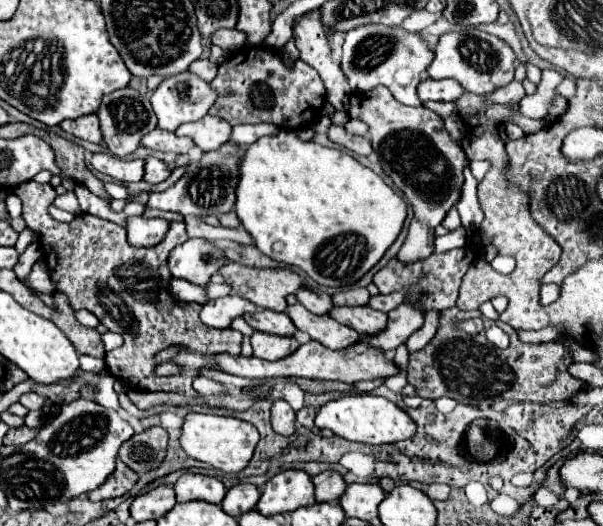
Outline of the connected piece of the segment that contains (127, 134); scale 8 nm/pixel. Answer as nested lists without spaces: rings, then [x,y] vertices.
[[[123,87],[117,89],[115,93],[103,95],[103,101],[99,105],[97,117],[101,121],[101,133],[103,133],[103,143],[109,147],[109,151],[117,157],[127,157],[131,155],[139,143],[141,137],[147,135],[149,131],[153,131],[157,127],[157,117],[153,113],[151,101],[147,95],[141,95],[137,89],[133,87]]]

